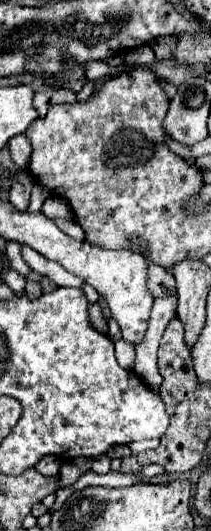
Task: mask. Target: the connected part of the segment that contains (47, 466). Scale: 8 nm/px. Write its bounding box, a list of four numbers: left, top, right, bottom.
[33,456,59,476]

